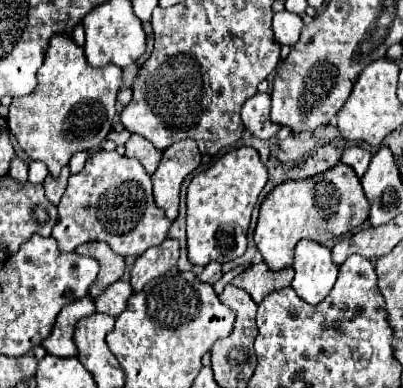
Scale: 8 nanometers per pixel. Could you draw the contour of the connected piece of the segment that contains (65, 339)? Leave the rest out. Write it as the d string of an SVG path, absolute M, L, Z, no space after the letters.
M90 296L80 298L76 302L70 302L68 306L64 306L56 318L52 334L42 342L46 352L54 354L54 356L62 356L62 358L76 356L78 350L74 344L74 326L80 318L90 316L94 312L96 312L96 306L94 306L94 300Z

